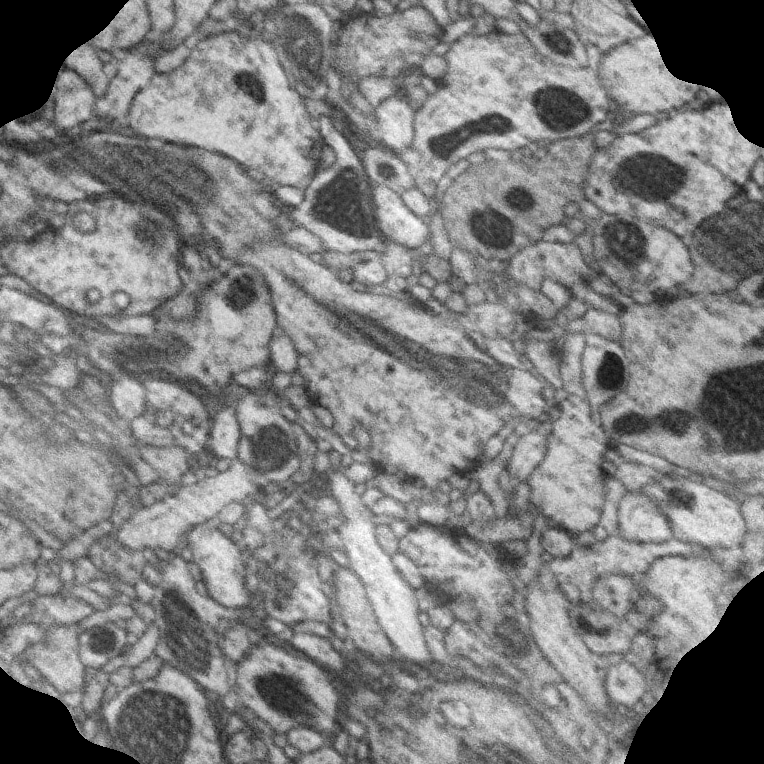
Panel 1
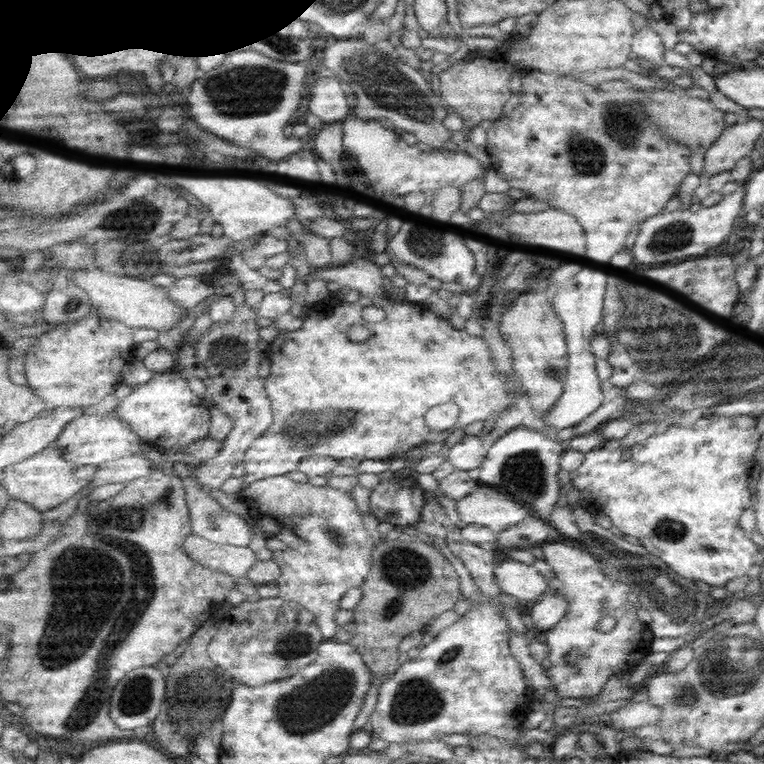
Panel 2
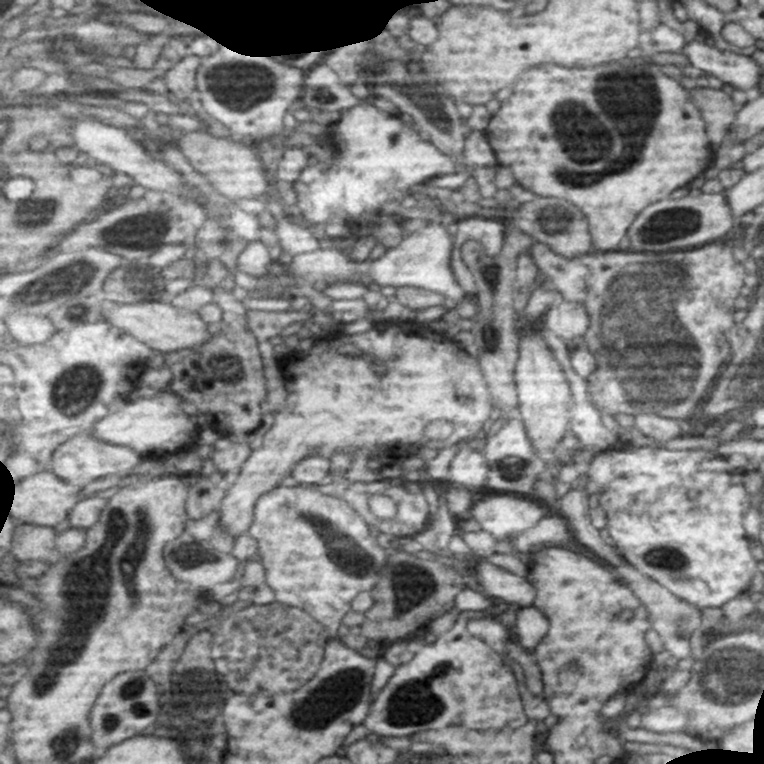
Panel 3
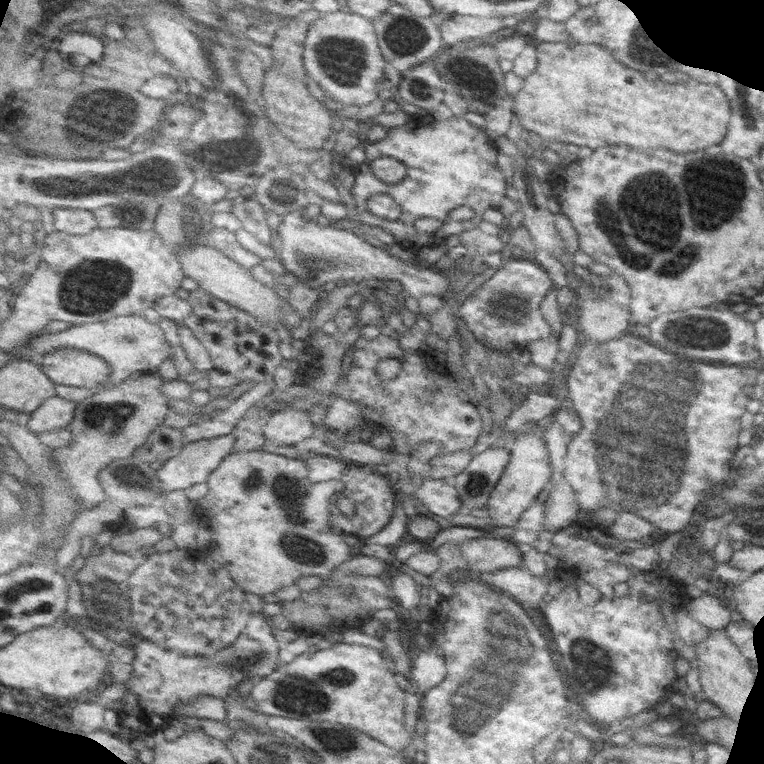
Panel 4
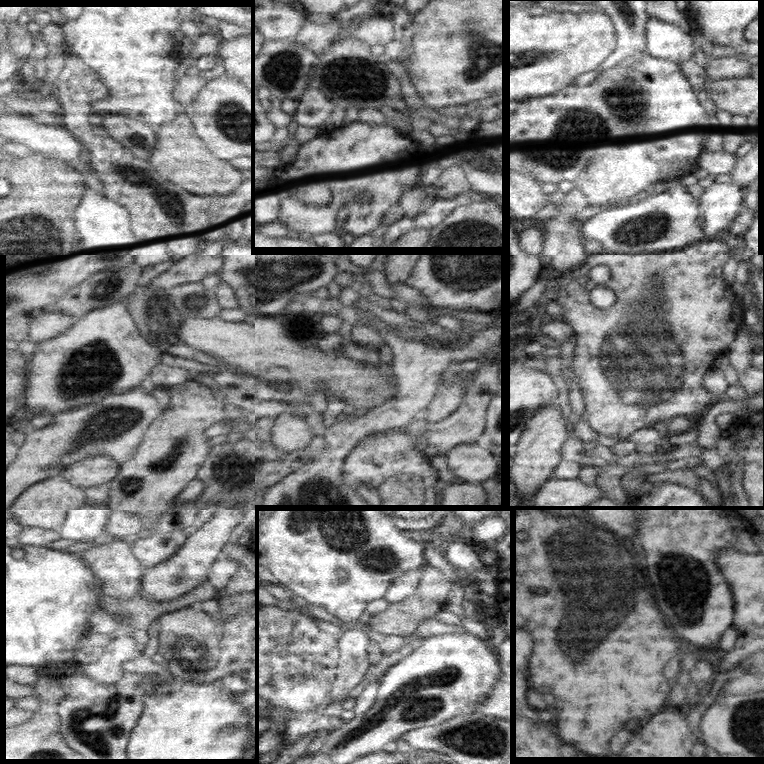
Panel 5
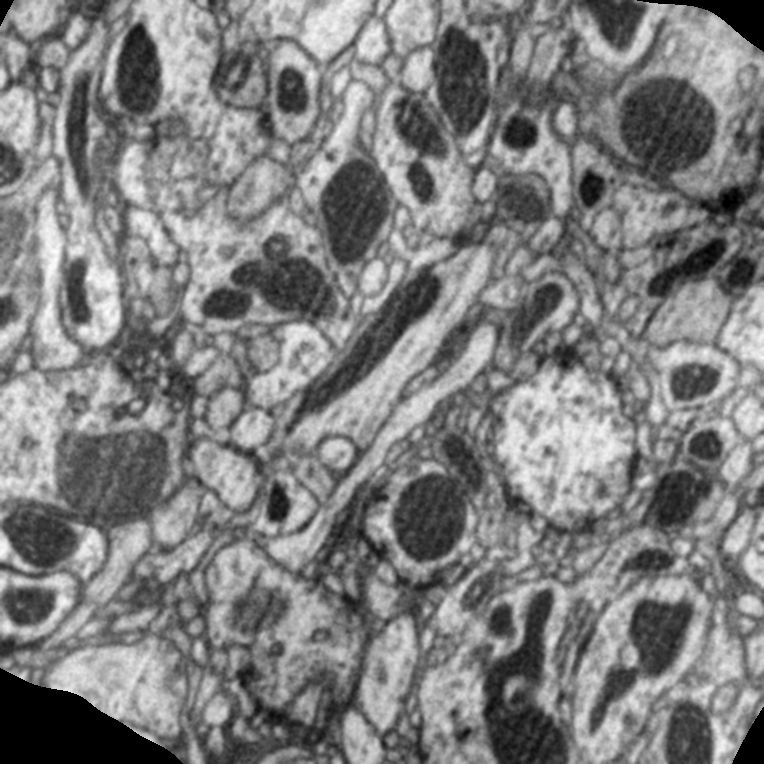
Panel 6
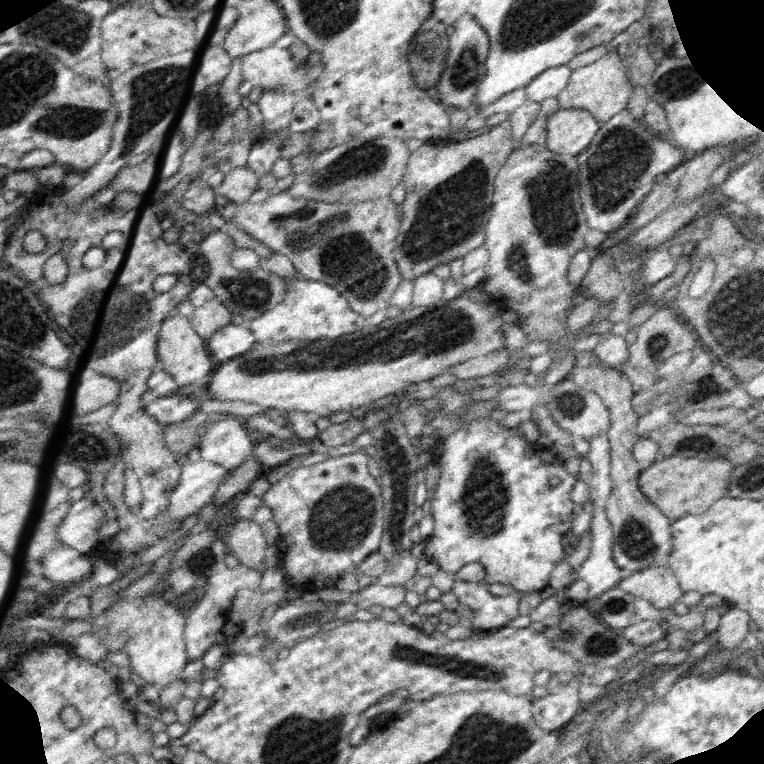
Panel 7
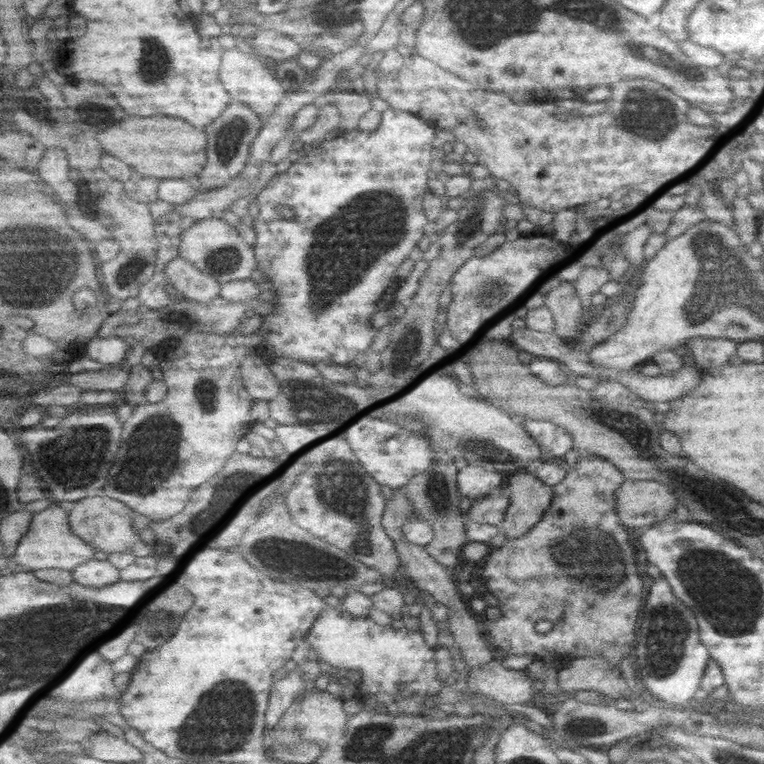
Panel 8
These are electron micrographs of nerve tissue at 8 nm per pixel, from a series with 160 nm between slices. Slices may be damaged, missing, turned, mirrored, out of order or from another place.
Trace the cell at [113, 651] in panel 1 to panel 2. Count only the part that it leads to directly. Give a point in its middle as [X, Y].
[431, 10]

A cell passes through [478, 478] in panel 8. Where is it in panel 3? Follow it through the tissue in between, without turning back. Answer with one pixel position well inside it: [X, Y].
[470, 469]

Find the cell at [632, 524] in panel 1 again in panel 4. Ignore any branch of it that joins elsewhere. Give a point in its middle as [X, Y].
[71, 367]

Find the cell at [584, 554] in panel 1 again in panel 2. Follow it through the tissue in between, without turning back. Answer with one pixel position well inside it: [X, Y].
[28, 439]

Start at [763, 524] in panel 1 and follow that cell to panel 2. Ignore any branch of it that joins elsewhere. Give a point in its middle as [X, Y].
[19, 520]

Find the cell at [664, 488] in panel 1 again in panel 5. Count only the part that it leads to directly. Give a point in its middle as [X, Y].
[44, 509]

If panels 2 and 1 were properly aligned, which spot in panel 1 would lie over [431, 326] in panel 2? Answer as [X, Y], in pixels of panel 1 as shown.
[321, 387]

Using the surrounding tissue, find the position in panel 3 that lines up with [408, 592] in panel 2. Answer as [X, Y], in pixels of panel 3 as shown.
[406, 598]

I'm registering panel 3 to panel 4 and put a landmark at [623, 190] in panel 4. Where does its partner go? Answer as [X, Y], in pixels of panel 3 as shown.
[545, 121]

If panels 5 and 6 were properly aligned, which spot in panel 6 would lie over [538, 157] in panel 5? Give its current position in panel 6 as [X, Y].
[491, 624]

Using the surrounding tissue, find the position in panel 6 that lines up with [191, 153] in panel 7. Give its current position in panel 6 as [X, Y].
[112, 290]

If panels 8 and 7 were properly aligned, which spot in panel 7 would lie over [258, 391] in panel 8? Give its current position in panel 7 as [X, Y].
[488, 313]

